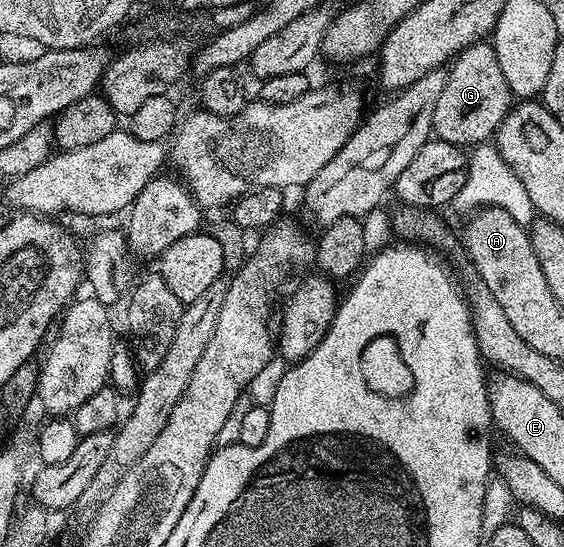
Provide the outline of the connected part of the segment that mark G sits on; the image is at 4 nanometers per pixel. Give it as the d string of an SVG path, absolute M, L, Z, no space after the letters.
M481 40L463 49L459 56L450 62L445 91L441 91L441 99L437 99L437 111L433 111L434 136L445 143L460 147L476 147L490 142L512 108L513 98L505 83L505 75L501 75L501 63L497 63L495 46Z

